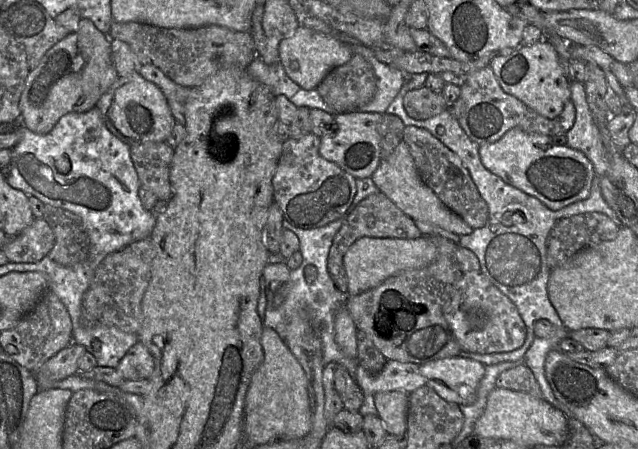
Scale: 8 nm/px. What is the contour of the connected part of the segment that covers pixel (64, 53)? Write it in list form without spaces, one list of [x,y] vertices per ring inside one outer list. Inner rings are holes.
[[[81,18],[79,22],[79,28],[77,31],[68,34],[66,37],[61,39],[59,42],[54,44],[41,58],[38,65],[31,69],[28,73],[28,76],[25,80],[25,84],[20,95],[19,100],[19,109],[20,109],[20,119],[21,125],[25,126],[28,130],[37,133],[37,134],[47,134],[58,122],[58,120],[67,113],[71,112],[86,112],[92,107],[94,107],[100,97],[109,90],[109,88],[115,83],[118,79],[119,75],[115,70],[113,60],[112,60],[112,50],[111,50],[111,39],[108,38],[105,34],[103,34],[100,30],[96,28],[94,23],[89,19]]]

